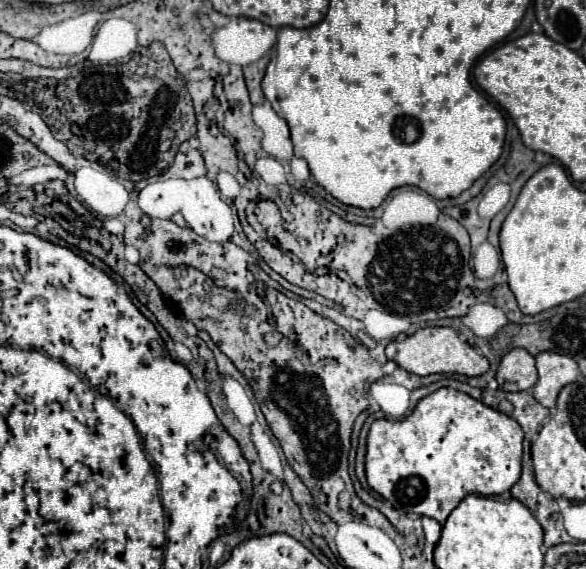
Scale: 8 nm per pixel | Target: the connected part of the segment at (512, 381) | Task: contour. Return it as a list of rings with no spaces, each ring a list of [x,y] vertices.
[[[522,347],[508,351],[500,361],[496,381],[504,391],[526,391],[534,387],[538,381],[534,357]]]

